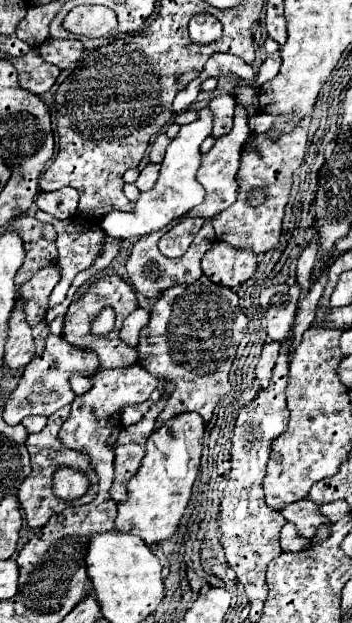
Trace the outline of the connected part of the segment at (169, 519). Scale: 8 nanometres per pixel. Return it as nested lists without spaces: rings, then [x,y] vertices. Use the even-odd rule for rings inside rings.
[[[185,412],[167,420],[159,430],[147,440],[147,454],[139,472],[129,480],[129,500],[121,502],[115,530],[141,536],[147,544],[167,540],[189,502],[193,480],[199,474],[199,460],[203,452],[203,432],[205,424],[199,414]]]

